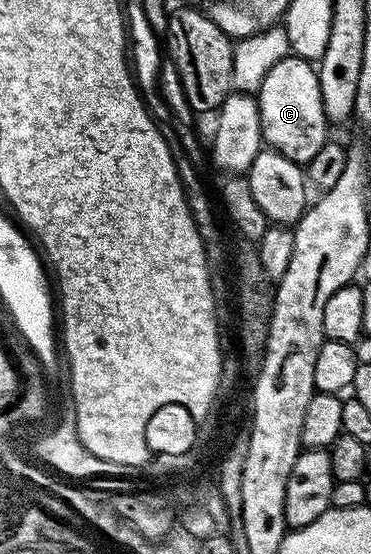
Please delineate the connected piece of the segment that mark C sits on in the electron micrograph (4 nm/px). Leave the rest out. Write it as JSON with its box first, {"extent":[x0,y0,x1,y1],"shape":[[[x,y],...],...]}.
{"extent":[258,56,330,164],"shape":[[[289,56],[278,60],[258,91],[263,141],[290,160],[307,164],[329,141],[330,123],[322,108],[322,92],[317,67],[309,59]]]}

